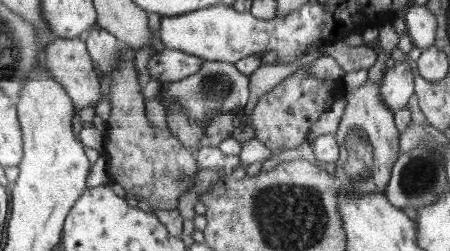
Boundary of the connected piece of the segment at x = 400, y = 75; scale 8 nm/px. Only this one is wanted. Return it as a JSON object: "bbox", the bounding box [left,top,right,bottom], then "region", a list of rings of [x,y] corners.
{"bbox":[379,62,413,114],"region":[[[395,62],[392,68],[381,76],[379,95],[393,114],[404,113],[406,102],[413,93],[412,72],[404,62]]]}

